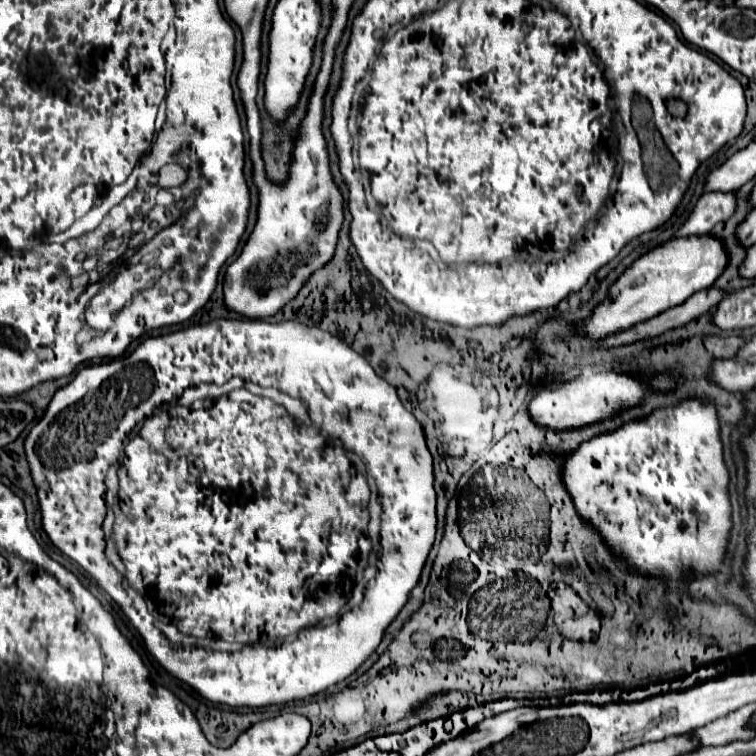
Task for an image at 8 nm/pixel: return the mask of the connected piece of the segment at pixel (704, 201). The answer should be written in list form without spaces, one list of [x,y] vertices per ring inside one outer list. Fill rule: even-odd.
[[[727,191],[727,193],[705,193],[693,213],[689,215],[689,219],[681,225],[681,229],[677,231],[677,235],[685,237],[685,235],[703,235],[709,233],[715,223],[725,223],[737,209],[737,193],[735,191]]]

